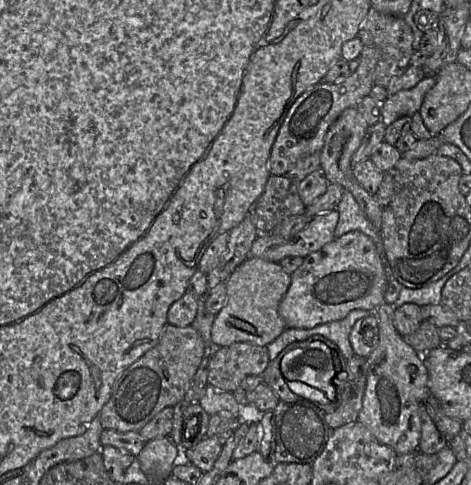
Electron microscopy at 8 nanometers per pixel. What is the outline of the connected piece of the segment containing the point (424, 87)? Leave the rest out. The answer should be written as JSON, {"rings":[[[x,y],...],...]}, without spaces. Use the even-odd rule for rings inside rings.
{"rings":[[[425,75],[413,88],[388,95],[381,103],[381,121],[386,126],[402,116],[419,112],[425,94],[435,85],[434,75]]]}

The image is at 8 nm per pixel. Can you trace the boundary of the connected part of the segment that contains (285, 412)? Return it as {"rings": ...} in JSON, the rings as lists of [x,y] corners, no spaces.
{"rings":[[[300,399],[292,403],[280,402],[275,409],[274,425],[275,451],[274,455],[272,455],[272,450],[270,450],[267,459],[276,464],[312,464],[323,452],[331,433],[334,431],[325,421],[324,410],[305,399]]]}

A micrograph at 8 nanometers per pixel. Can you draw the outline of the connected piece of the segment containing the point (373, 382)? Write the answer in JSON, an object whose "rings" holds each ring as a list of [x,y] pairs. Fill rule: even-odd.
{"rings":[[[382,303],[374,311],[378,319],[379,343],[375,350],[365,358],[363,373],[366,376],[366,388],[363,406],[357,421],[362,423],[376,440],[393,449],[397,455],[418,451],[421,438],[420,407],[430,396],[429,373],[425,355],[416,352],[398,333],[394,325],[395,305]]]}

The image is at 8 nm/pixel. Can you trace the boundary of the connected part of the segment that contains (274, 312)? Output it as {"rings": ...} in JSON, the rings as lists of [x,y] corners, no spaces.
{"rings":[[[249,256],[226,281],[227,300],[216,314],[211,328],[211,342],[219,347],[236,342],[268,346],[287,326],[278,313],[278,306],[291,283],[291,275],[277,262]]]}

